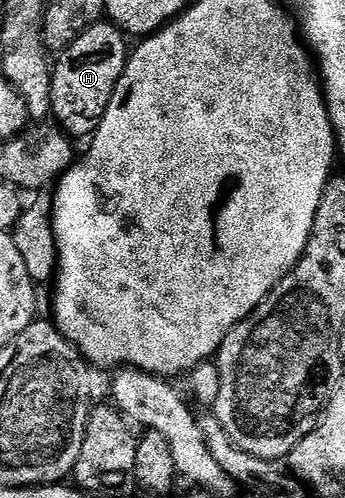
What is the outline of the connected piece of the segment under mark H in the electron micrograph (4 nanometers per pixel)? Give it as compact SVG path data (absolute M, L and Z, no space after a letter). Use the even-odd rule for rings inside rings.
M102 20L90 26L70 46L60 51L52 67L51 84L52 117L66 135L74 139L85 138L97 133L97 125L103 120L111 104L111 96L123 76L129 62L131 42L124 30L112 21ZM74 134L74 135L73 135ZM77 137L77 138L76 138Z

